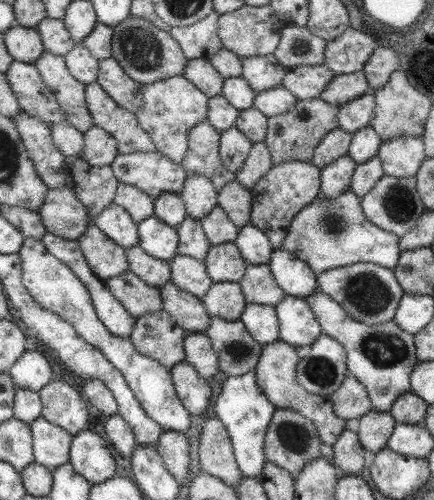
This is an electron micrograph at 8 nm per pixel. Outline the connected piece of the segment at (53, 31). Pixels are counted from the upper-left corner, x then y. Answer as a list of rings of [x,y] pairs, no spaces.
[[[46,17],[36,28],[41,33],[45,49],[48,52],[65,56],[76,45],[75,38],[72,37],[62,19]]]

